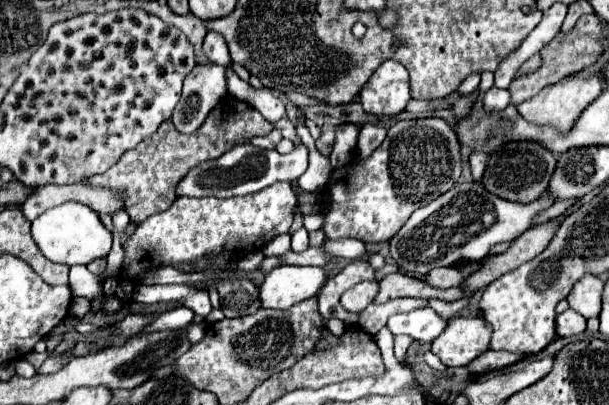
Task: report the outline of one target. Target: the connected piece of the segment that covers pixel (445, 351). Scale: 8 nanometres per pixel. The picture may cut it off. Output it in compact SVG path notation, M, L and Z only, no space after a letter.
M461 317L461 321L453 321L453 325L433 341L431 351L447 367L469 365L487 351L491 331L491 325L483 317Z

